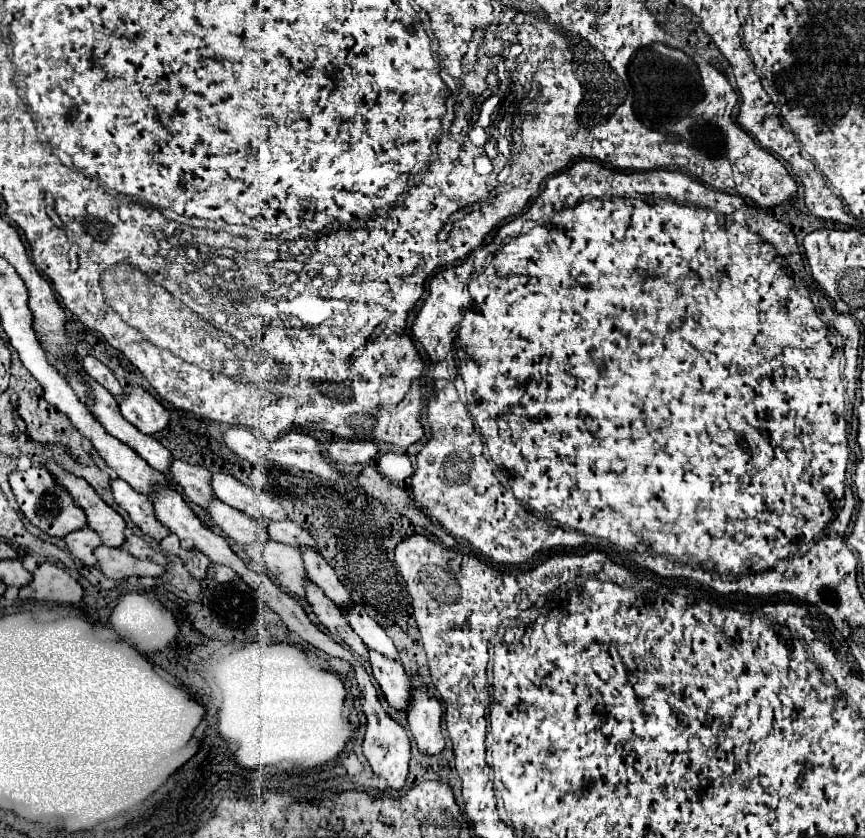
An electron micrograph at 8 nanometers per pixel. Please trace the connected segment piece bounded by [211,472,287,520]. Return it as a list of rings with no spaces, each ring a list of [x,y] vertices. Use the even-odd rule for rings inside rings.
[[[213,472],[211,474],[211,488],[215,496],[223,502],[227,502],[231,508],[245,512],[251,518],[261,520],[281,520],[287,516],[287,512],[267,494],[259,494],[247,486],[243,486],[239,480],[235,480],[231,474],[225,472]]]

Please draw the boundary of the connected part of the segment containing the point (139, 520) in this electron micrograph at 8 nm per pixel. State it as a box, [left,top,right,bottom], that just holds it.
[109,478,171,540]

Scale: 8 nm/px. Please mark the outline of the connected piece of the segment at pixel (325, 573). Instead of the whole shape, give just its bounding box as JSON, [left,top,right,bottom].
[299,546,351,606]

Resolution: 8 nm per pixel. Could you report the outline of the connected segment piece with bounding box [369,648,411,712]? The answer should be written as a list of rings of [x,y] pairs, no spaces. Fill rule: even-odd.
[[[369,648],[369,662],[371,662],[371,672],[373,678],[377,680],[383,696],[387,698],[387,702],[399,710],[405,712],[407,710],[407,702],[409,702],[409,690],[411,690],[411,682],[403,670],[403,666],[397,660],[385,658],[383,654],[377,654],[375,650]]]

